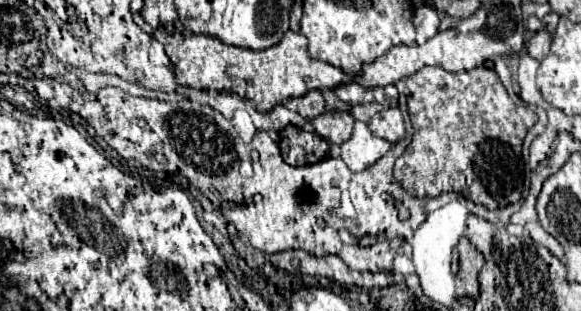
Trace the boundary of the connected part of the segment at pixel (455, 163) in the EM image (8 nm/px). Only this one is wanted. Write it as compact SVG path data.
M425 66L407 78L407 106L413 126L413 140L395 162L395 180L417 198L433 198L441 192L461 192L467 200L489 210L519 202L523 190L521 144L527 130L537 122L537 114L525 106L517 106L495 70L473 68L469 72L447 72L443 68Z

